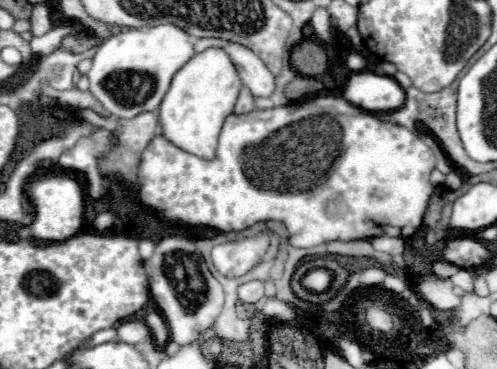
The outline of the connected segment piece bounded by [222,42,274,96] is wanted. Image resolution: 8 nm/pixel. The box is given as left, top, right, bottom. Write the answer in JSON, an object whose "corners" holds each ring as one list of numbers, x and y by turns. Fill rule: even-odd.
{"corners":[[228,42,222,50,230,56,232,64,238,70,242,84,252,92,252,96,270,96,274,90,274,74,266,68,266,64,246,46]]}

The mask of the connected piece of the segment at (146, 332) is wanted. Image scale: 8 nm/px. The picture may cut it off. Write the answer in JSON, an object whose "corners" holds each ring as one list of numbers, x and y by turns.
{"corners":[[140,320,122,322,116,330,118,330,118,340,126,342,126,344,140,344,140,342,146,342,148,338,152,338,150,328]]}

